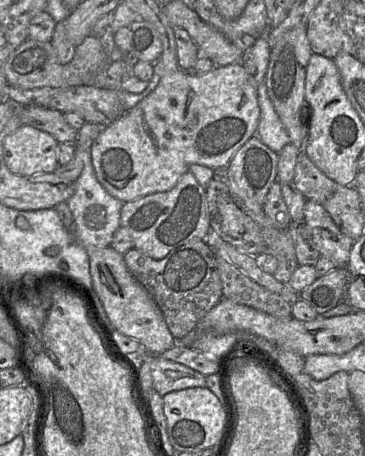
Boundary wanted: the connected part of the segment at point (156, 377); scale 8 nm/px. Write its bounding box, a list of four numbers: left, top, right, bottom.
[151,356,206,395]

